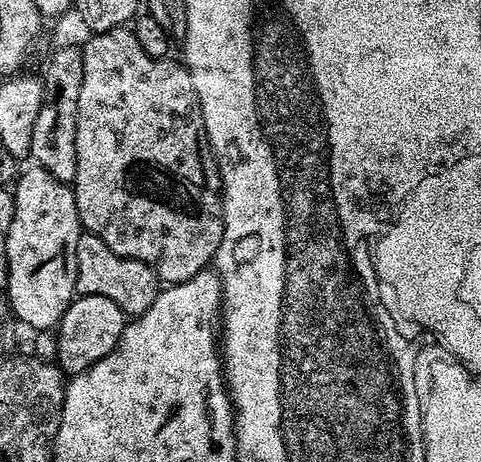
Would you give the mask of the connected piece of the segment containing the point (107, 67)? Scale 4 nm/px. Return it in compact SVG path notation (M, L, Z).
M120 27L104 33L88 36L88 41L81 45L83 51L83 74L81 75L81 95L77 98L77 175L73 182L75 202L79 212L80 226L86 232L97 235L109 251L122 257L137 259L149 265L158 275L160 282L167 285L180 285L182 281L193 279L193 275L204 272L214 262L215 252L223 238L223 203L217 199L220 188L219 165L215 162L215 154L211 152L211 144L207 142L205 123L201 115L201 103L197 99L197 91L193 87L193 79L189 75L186 64L178 60L160 59L145 55L141 51L141 43L137 43L134 32L130 28Z

